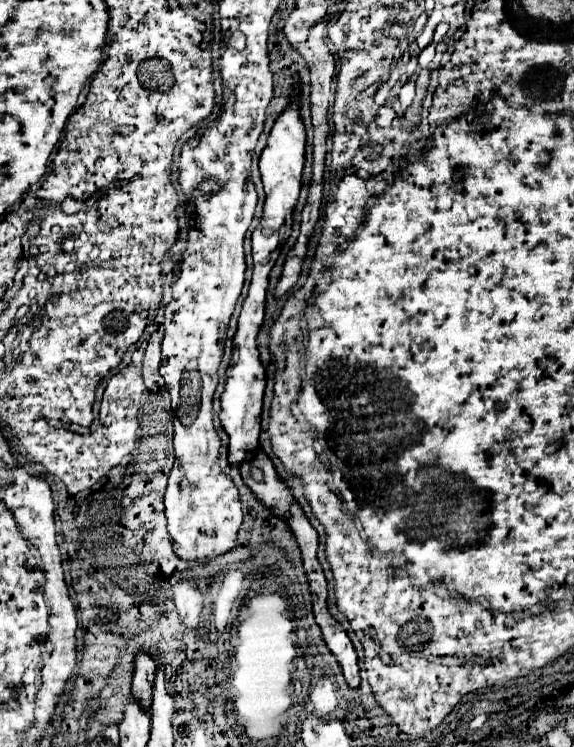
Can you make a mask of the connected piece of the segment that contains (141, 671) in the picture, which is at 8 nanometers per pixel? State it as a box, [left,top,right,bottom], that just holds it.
[133,654,155,712]

